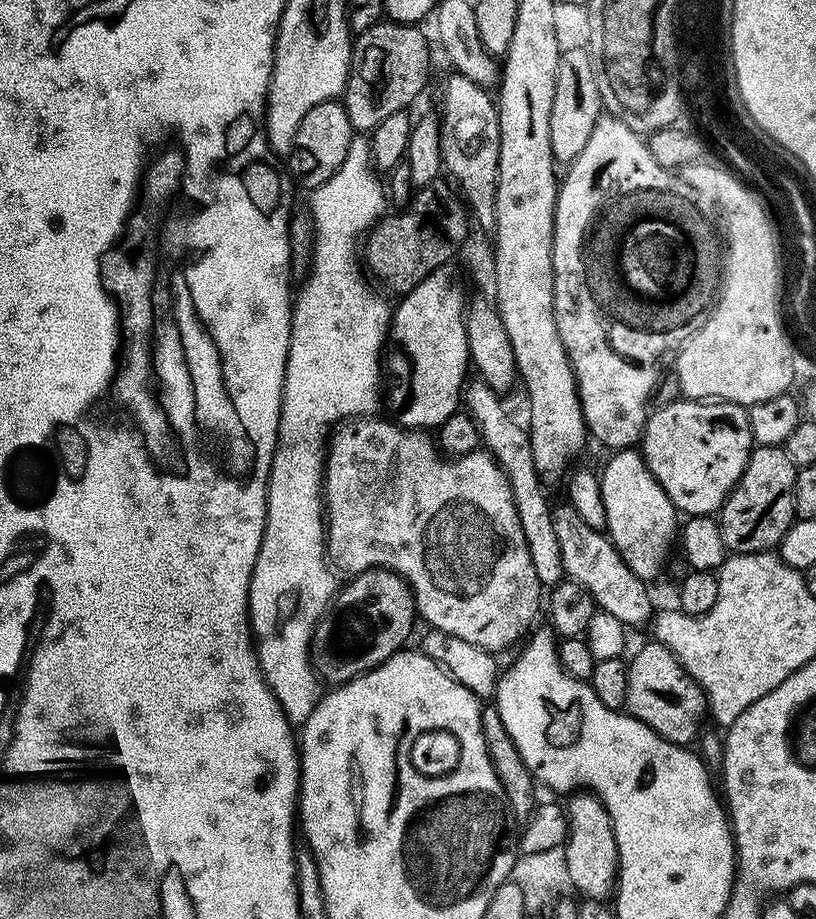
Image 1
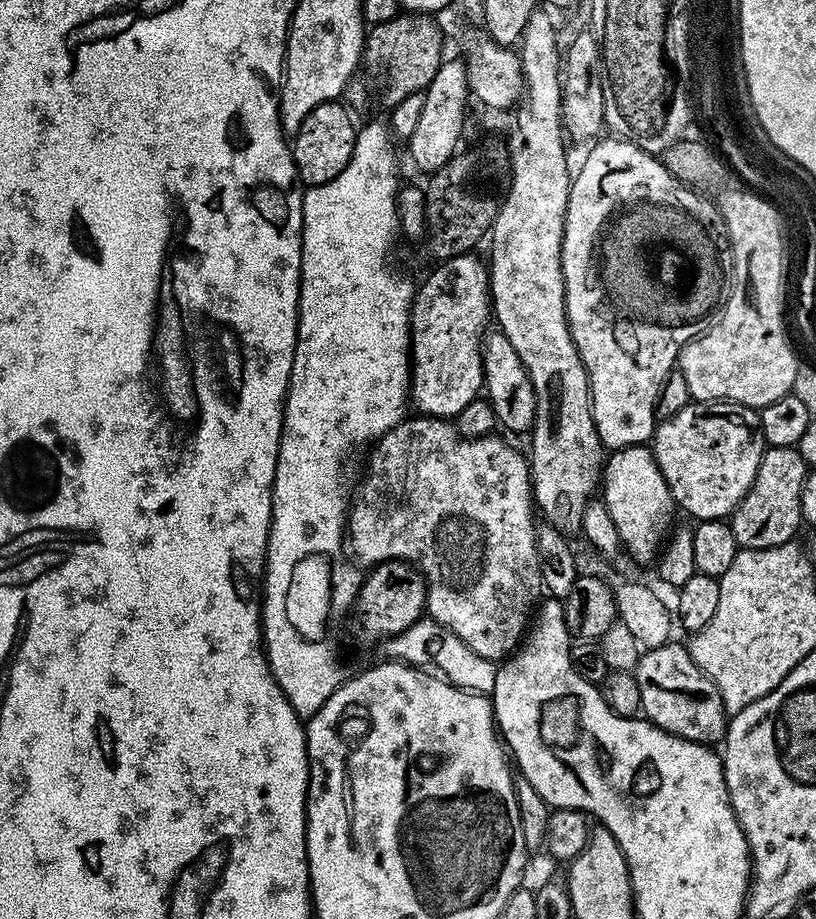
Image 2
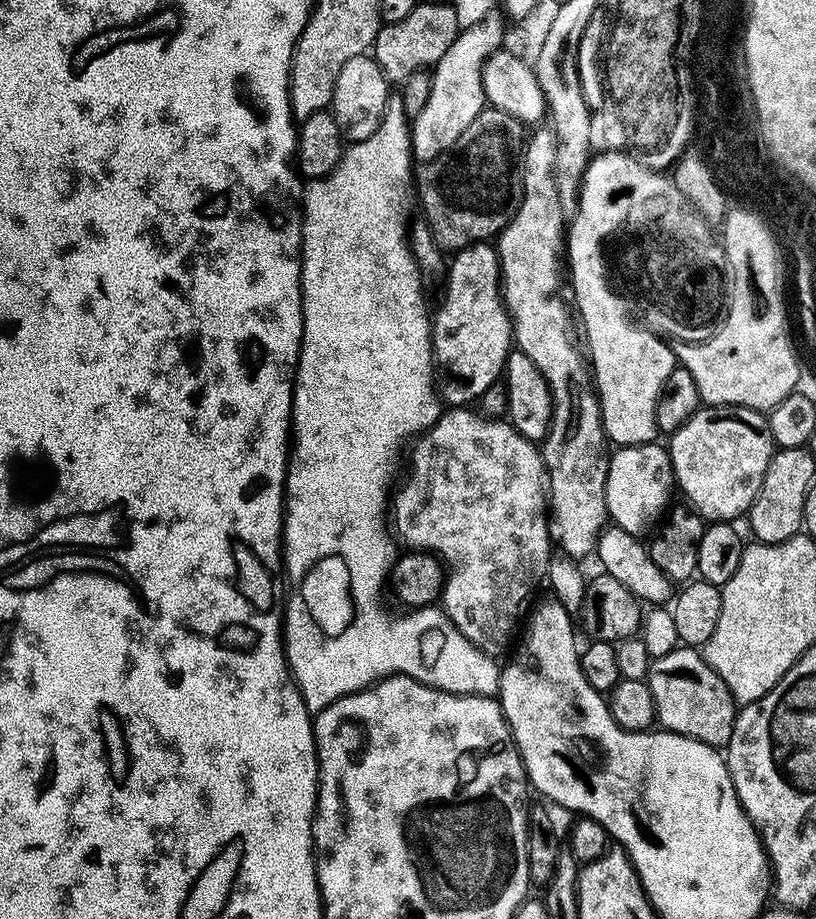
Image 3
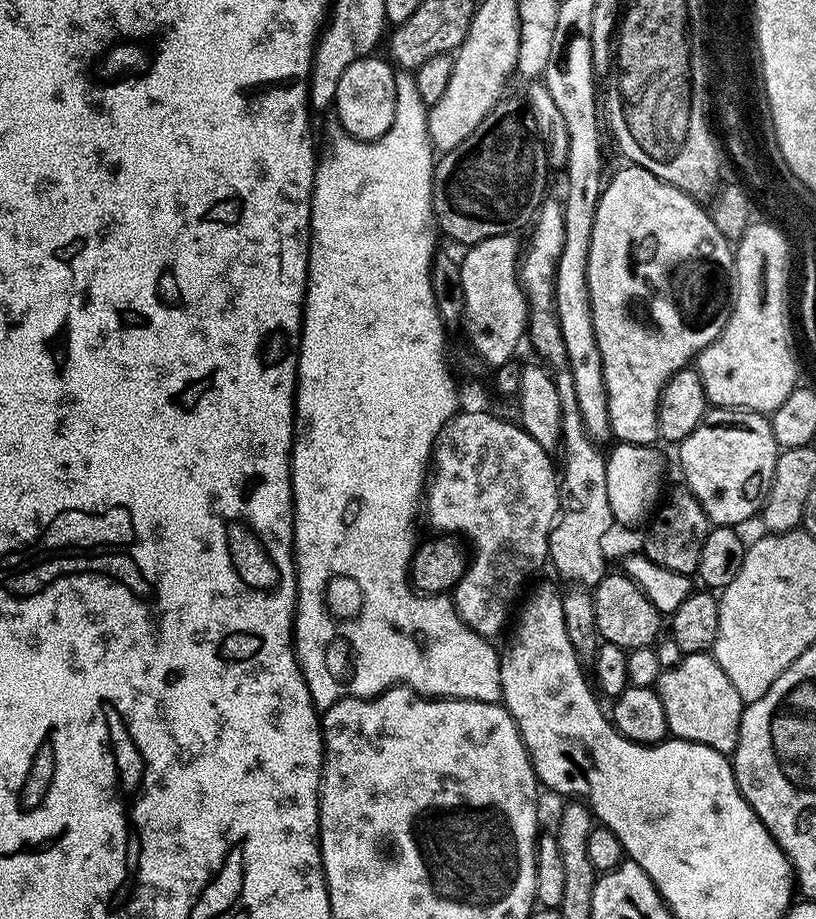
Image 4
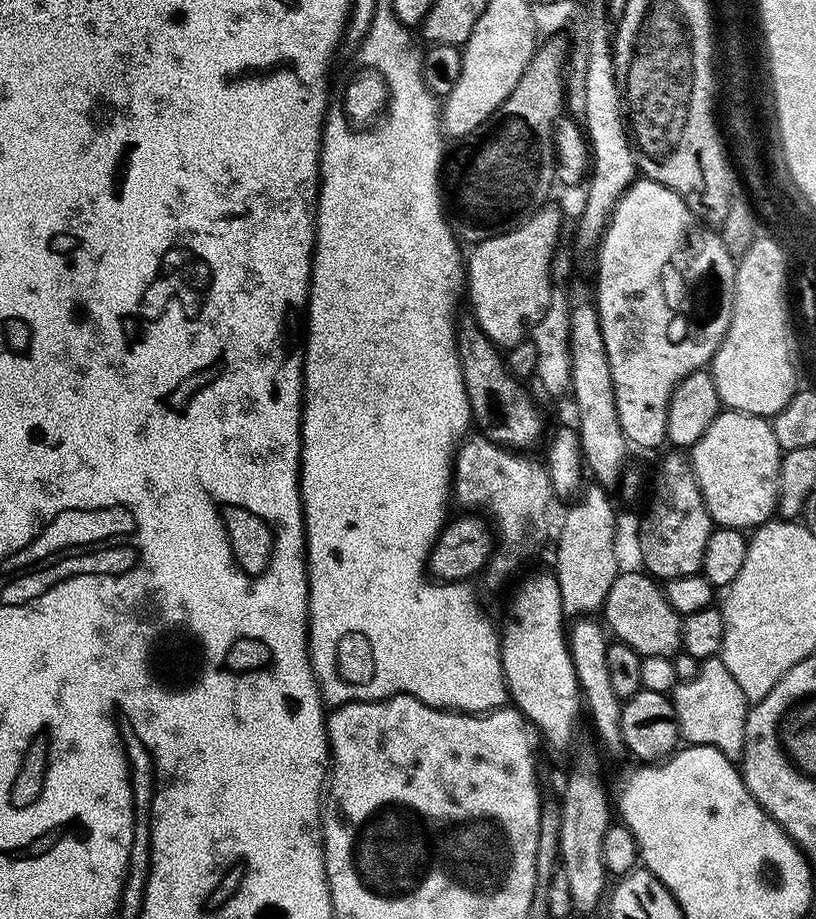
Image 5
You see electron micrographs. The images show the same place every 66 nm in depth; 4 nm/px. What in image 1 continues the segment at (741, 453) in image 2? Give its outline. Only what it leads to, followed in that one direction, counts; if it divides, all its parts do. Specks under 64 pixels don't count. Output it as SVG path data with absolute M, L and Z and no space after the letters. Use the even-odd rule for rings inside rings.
M678 398L672 404L659 405L649 415L642 437L642 455L646 466L654 478L658 478L672 505L685 517L719 513L724 500L742 478L748 459L752 457L753 447L748 408L743 404L729 404L727 400L701 402Z

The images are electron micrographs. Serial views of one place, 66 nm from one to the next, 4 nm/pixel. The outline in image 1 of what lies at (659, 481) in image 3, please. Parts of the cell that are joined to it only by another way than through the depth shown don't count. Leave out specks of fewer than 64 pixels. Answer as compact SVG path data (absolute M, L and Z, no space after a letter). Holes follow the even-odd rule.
M616 450L605 466L604 472L599 473L600 489L602 490L602 506L606 506L606 535L614 547L620 551L620 557L634 570L634 574L640 580L652 582L652 579L664 568L668 560L668 551L678 536L677 508L672 505L666 490L654 478L654 474L646 466L643 455L636 450Z

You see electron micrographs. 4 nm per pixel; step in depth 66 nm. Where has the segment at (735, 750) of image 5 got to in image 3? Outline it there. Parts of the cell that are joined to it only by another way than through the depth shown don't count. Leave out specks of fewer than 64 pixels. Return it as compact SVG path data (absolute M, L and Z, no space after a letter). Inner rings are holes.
M677 646L668 654L655 657L649 663L646 683L653 695L655 719L663 731L694 738L717 750L728 745L738 705L726 682L718 678L718 674L695 647Z

